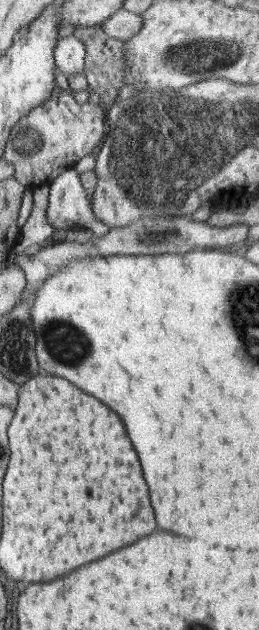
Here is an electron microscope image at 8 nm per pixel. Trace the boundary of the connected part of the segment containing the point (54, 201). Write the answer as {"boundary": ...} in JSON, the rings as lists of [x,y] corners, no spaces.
{"boundary":[[[74,167],[63,170],[49,185],[46,223],[53,225],[53,229],[89,228],[94,236],[103,236],[109,230],[110,227],[95,216],[90,197]]]}

